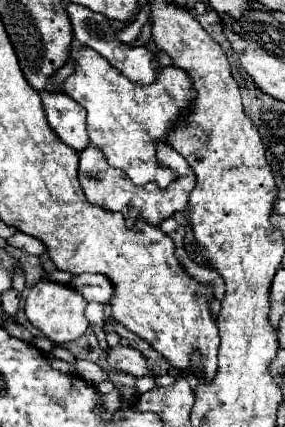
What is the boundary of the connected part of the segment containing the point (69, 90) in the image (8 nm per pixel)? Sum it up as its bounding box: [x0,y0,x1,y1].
[62,47,192,187]

